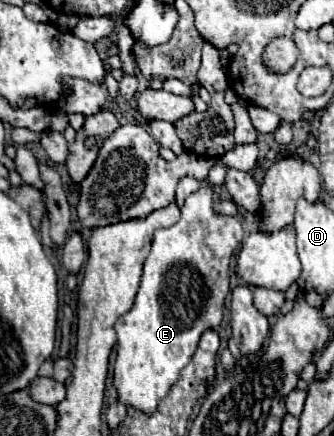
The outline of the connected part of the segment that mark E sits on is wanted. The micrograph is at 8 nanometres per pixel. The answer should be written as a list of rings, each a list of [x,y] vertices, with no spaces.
[[[202,186],[198,192],[190,194],[182,206],[182,216],[180,220],[170,226],[170,228],[162,228],[162,230],[156,230],[154,232],[154,238],[152,238],[152,250],[144,262],[144,274],[142,274],[142,280],[140,280],[140,288],[138,288],[138,294],[136,294],[136,300],[134,300],[134,306],[130,312],[122,314],[118,320],[116,320],[116,332],[118,332],[118,346],[116,346],[116,362],[114,362],[114,386],[118,390],[118,400],[124,404],[124,406],[132,406],[144,414],[154,414],[160,400],[168,394],[170,386],[178,380],[180,376],[180,370],[190,362],[196,346],[198,346],[198,340],[202,336],[204,330],[208,328],[218,328],[220,322],[222,322],[222,308],[224,308],[224,298],[228,294],[228,268],[230,268],[230,256],[232,252],[238,248],[238,244],[242,242],[242,226],[236,218],[232,216],[220,216],[212,210],[212,202],[220,198],[210,186]]]

